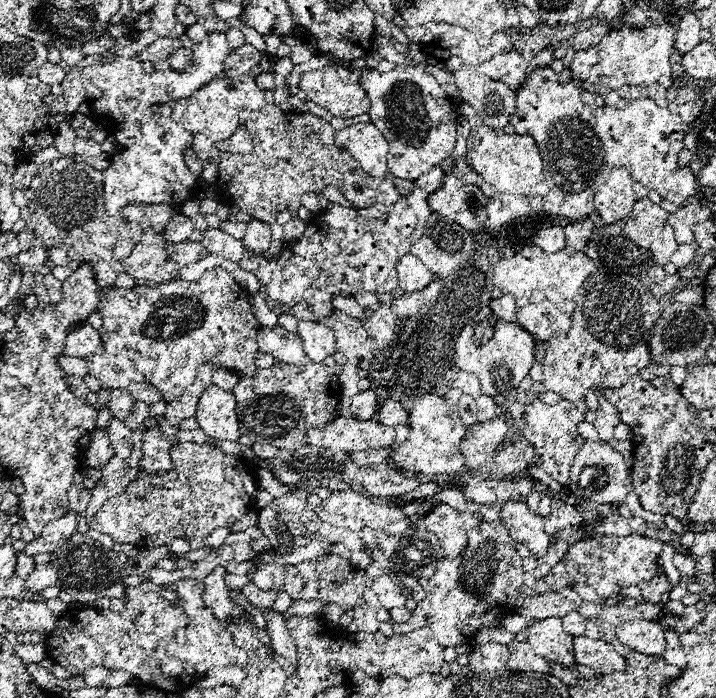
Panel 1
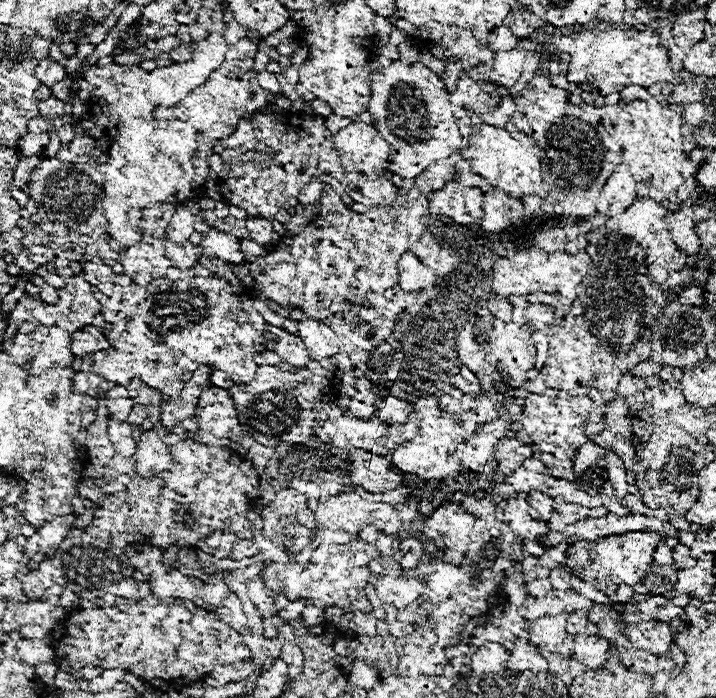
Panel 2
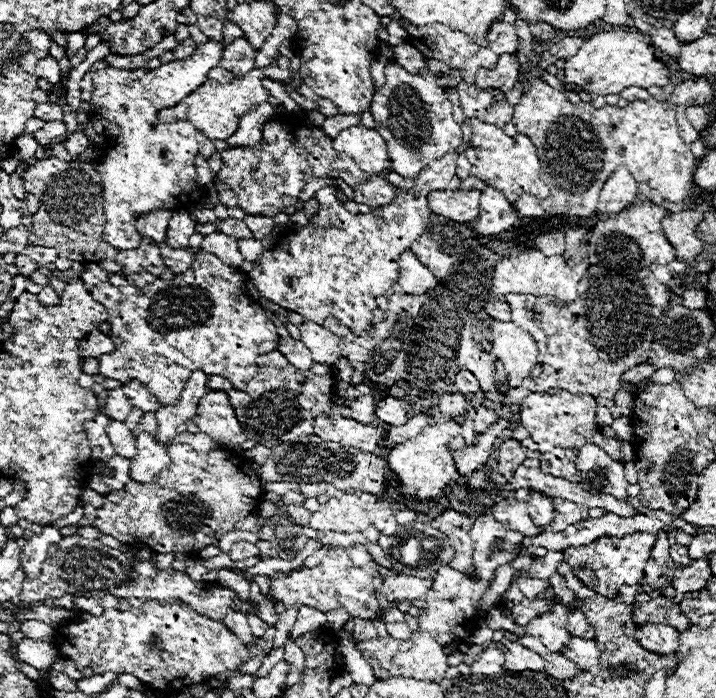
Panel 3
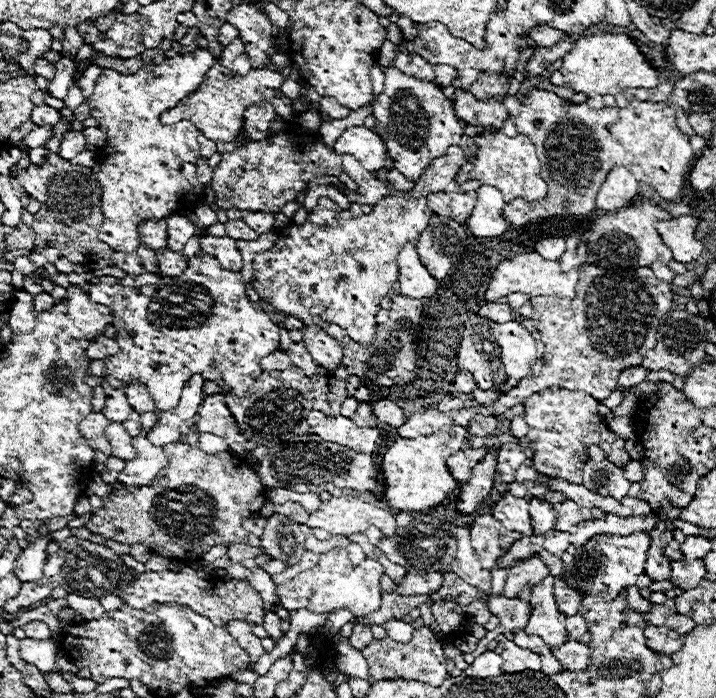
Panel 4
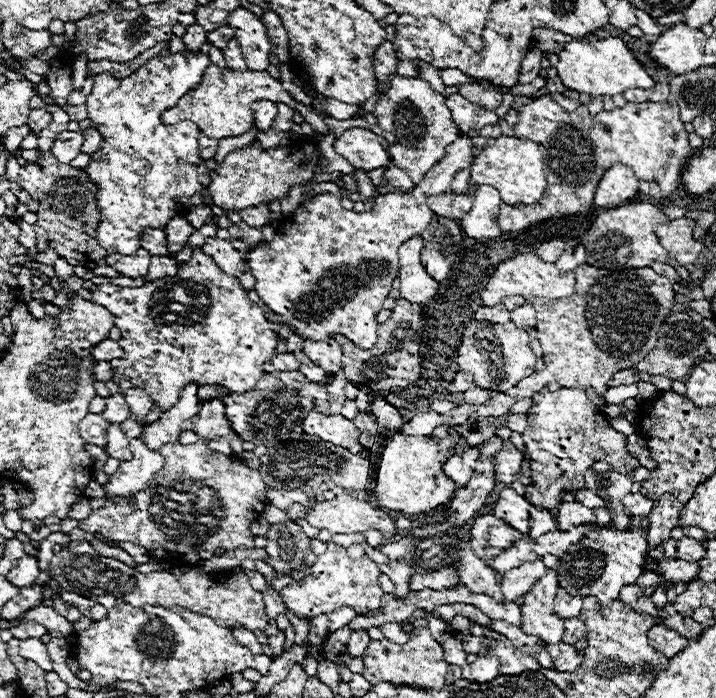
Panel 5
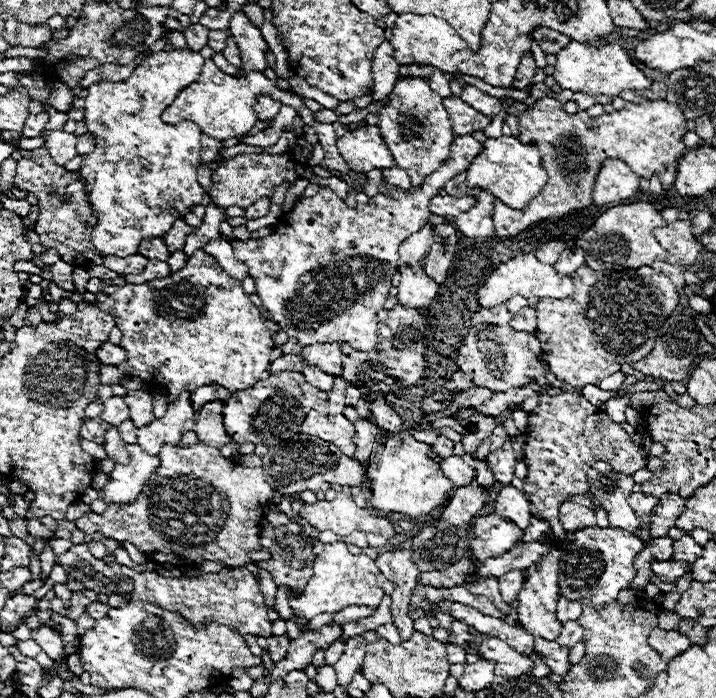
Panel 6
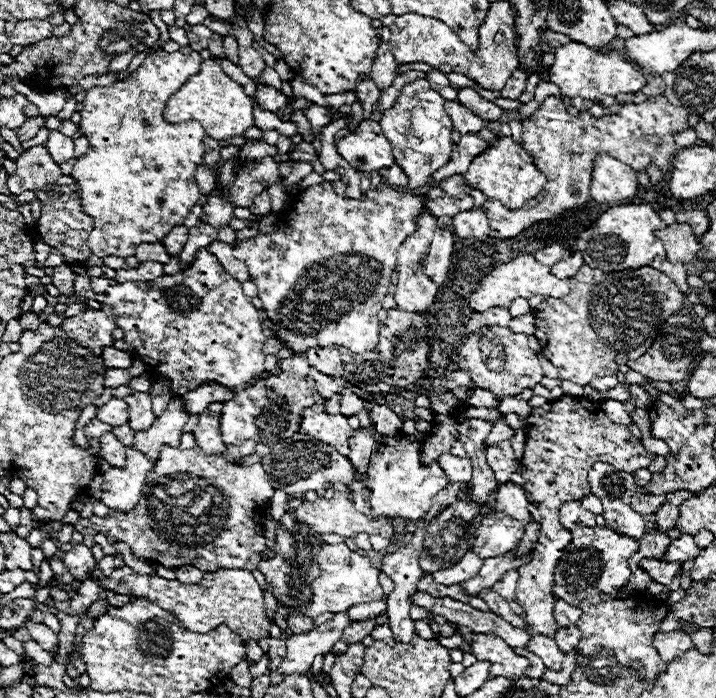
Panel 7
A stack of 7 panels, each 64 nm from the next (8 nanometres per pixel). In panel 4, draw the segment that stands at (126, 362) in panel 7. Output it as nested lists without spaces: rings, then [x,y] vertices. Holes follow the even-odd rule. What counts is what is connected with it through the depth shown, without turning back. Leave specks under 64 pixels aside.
[[[96,338],[94,342],[90,342],[86,354],[92,358],[92,360],[102,360],[102,358],[108,358],[108,356],[114,356],[118,354],[120,348],[118,348],[118,342],[114,338]]]

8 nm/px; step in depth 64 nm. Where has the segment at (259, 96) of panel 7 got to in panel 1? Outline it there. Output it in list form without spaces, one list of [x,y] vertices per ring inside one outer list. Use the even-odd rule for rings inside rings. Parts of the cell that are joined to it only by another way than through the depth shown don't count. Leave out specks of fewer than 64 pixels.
[[[240,126],[230,138],[226,140],[218,140],[216,148],[220,152],[232,152],[232,154],[250,154],[254,150],[252,140],[248,136],[248,132],[244,130],[244,126]]]

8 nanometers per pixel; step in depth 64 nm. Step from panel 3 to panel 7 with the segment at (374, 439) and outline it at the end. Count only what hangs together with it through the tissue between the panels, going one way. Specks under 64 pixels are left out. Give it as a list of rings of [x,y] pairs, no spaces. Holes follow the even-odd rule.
[[[306,408],[302,412],[300,422],[300,434],[318,438],[320,442],[326,442],[334,450],[338,450],[342,456],[348,456],[348,438],[354,434],[354,430],[348,426],[348,418],[342,414],[326,414],[326,412],[314,412]]]

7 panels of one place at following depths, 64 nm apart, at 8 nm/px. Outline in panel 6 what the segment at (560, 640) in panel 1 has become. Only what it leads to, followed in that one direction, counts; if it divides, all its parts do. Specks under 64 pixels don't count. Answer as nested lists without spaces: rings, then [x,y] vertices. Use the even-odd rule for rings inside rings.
[[[554,546],[542,554],[542,558],[524,570],[524,586],[516,598],[518,602],[518,620],[526,632],[546,640],[556,640],[562,622],[556,620],[556,602],[558,602],[558,562],[562,556],[562,546]]]

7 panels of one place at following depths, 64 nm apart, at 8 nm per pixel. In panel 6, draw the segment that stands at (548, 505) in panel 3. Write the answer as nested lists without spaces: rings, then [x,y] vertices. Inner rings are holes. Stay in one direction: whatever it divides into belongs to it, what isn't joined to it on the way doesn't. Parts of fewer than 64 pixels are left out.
[[[532,516],[530,520],[530,526],[524,530],[524,536],[522,536],[522,542],[532,542],[532,540],[538,540],[544,532],[548,530],[548,524],[544,520],[538,520]]]

